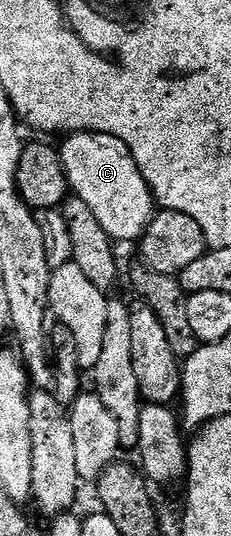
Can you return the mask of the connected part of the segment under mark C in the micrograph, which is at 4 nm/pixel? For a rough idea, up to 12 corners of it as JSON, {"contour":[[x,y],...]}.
{"contour":[[119,137],[59,150],[72,194],[114,241],[140,240],[155,200]]}

